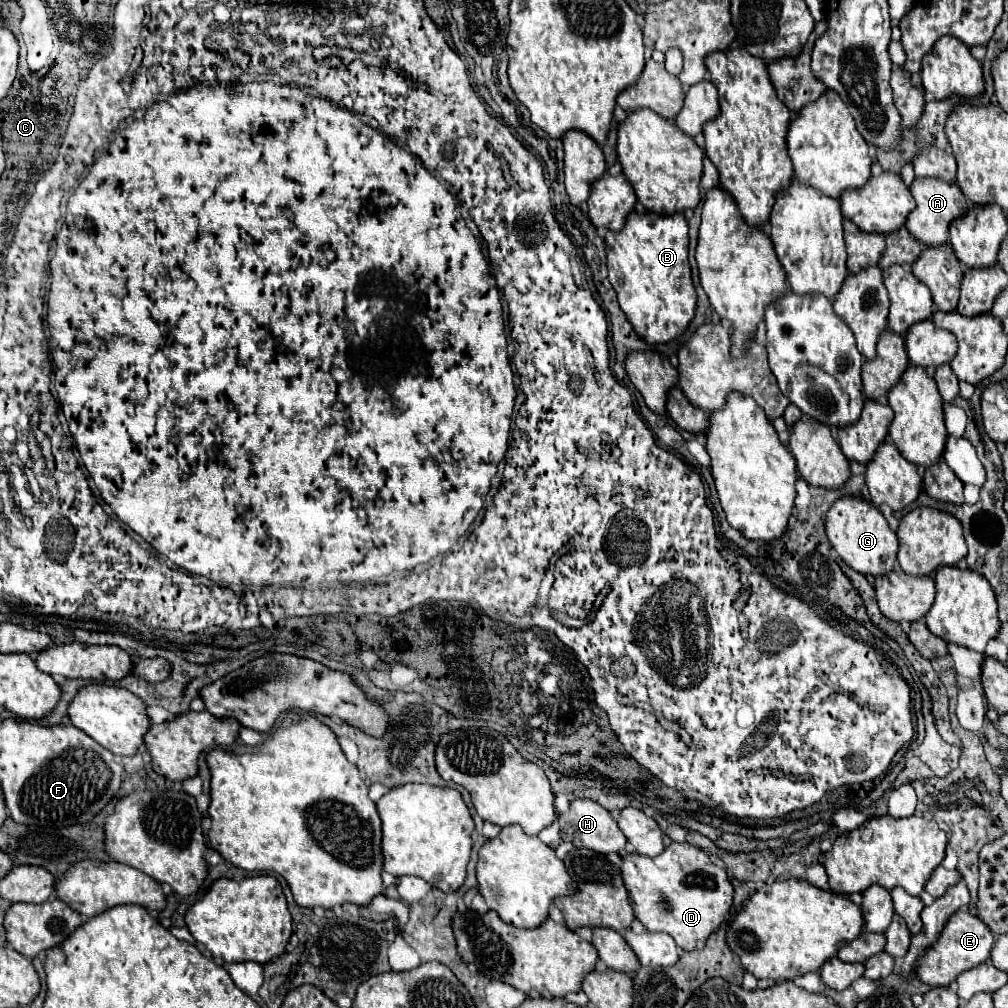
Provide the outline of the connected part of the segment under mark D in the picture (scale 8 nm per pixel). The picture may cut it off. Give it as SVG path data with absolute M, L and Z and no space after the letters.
M668 841L662 855L656 857L624 853L620 871L636 919L648 931L672 935L684 951L696 949L696 941L706 941L730 911L734 889L726 871L714 865L708 853L694 845Z

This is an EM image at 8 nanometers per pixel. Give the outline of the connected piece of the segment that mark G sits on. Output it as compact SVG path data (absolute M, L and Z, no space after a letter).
M844 497L834 501L834 505L826 513L826 535L838 555L854 567L862 575L884 575L896 567L896 553L898 553L898 539L896 533L888 527L884 515L864 499Z

